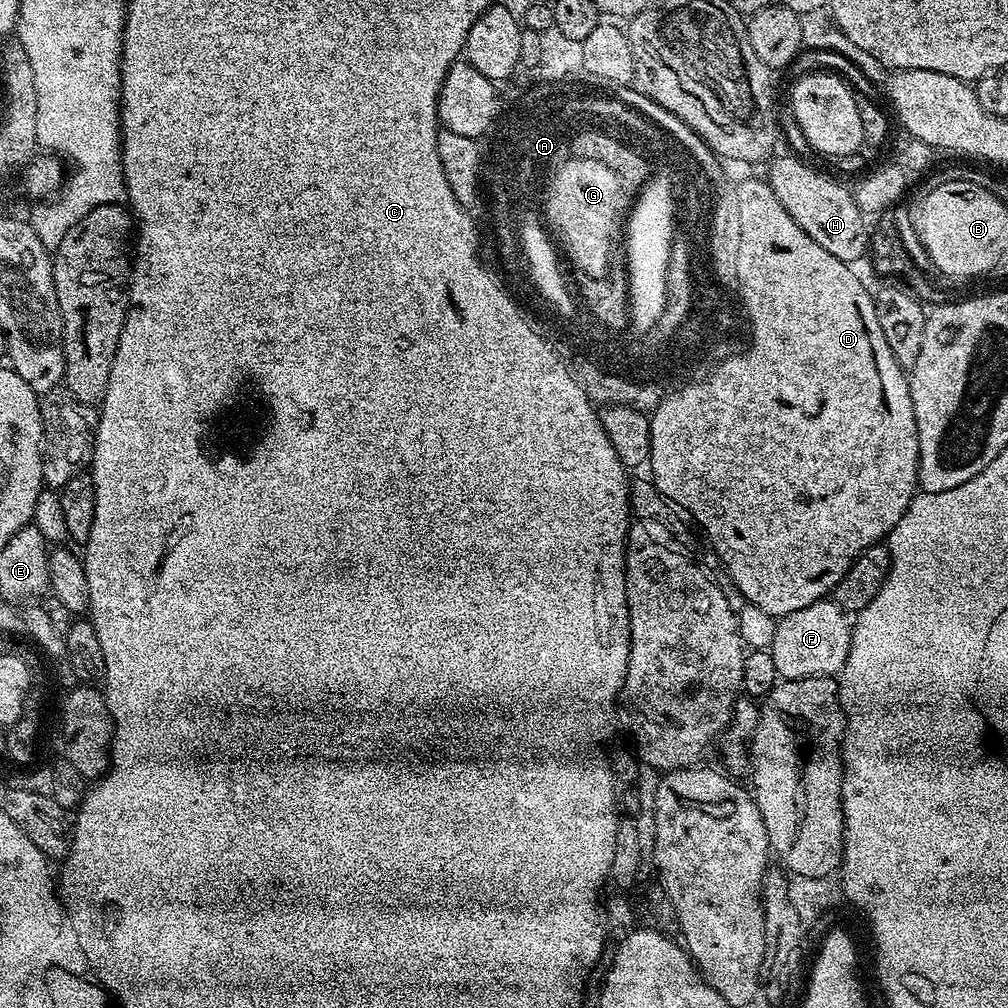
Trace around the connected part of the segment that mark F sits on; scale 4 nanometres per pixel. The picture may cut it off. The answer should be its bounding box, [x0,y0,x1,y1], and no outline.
[770,598,852,681]

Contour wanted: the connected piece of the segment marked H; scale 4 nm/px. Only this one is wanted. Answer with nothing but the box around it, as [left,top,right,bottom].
[766,156,870,262]

